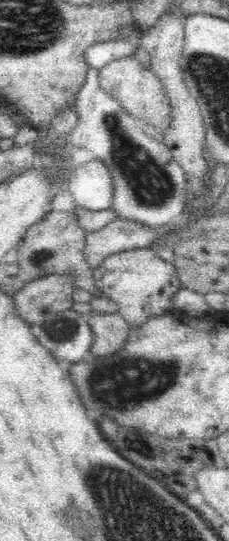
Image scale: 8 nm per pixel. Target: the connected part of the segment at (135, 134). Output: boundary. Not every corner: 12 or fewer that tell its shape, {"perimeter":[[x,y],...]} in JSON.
{"perimeter":[[88,69],[67,139],[106,163],[118,218],[172,226],[188,179]]}

